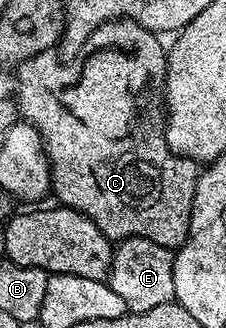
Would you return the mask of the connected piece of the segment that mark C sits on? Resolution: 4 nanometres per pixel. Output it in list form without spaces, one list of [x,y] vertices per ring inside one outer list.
[[[130,19],[99,25],[66,65],[58,52],[48,51],[25,59],[17,67],[22,120],[39,131],[51,168],[50,192],[60,206],[75,209],[101,229],[112,242],[126,237],[153,239],[175,251],[189,235],[193,195],[201,172],[200,162],[177,155],[167,146],[165,90],[167,49],[160,38]]]

